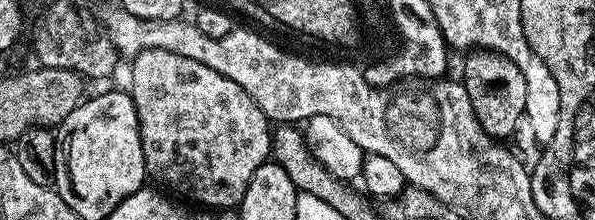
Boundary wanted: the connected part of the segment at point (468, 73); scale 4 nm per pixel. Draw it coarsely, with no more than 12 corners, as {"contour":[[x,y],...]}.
{"contour":[[473,51],[463,84],[487,136],[512,138],[527,79],[501,53]]}

